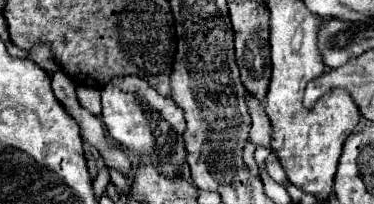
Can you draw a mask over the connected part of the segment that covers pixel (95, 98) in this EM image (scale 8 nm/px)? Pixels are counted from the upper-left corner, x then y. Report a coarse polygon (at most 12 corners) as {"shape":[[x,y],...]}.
{"shape":[[78,87],[80,105],[100,115],[100,91],[96,87]]}

